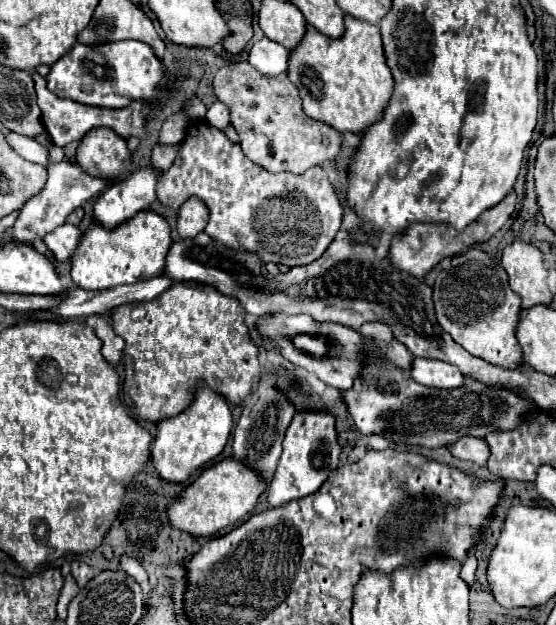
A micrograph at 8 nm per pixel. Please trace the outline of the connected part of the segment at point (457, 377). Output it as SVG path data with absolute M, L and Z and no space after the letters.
M414 358L410 376L414 376L418 384L426 384L430 388L460 388L464 384L464 376L458 368L432 358Z

